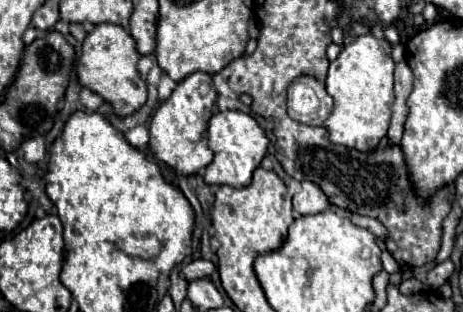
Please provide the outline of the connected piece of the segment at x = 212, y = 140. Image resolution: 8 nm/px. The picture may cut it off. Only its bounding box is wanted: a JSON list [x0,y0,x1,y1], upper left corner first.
[205,111,269,187]

